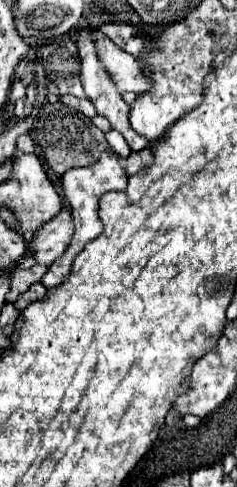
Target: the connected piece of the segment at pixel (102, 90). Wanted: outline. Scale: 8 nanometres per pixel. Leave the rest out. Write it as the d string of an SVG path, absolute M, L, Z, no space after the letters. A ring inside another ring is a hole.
M83 31L83 33L79 35L77 47L79 47L79 53L81 53L81 83L83 83L83 89L85 89L87 97L93 101L97 113L109 119L111 127L125 137L125 141L129 143L129 147L131 147L133 151L141 151L141 149L149 147L149 141L143 141L143 137L139 137L139 133L135 133L135 131L131 129L131 125L129 125L129 105L121 99L119 89L115 87L115 83L113 83L113 81L109 79L109 75L105 73L99 57L97 57L97 53L95 53L95 45L93 45L93 41L89 39L89 31Z

